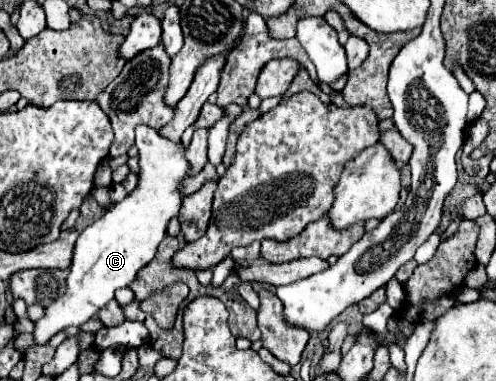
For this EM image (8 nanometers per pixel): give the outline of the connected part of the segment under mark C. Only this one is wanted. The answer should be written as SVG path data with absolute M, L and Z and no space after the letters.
M148 125L136 127L136 147L140 151L138 187L112 209L108 209L98 221L88 225L74 247L74 259L68 275L66 295L58 297L44 309L44 317L34 321L34 343L46 345L58 331L66 327L80 327L94 317L110 299L114 291L128 287L136 273L154 259L156 249L166 235L168 221L178 215L182 195L178 191L180 179L188 173L188 161L184 157L184 145L174 145L162 139L156 129Z

